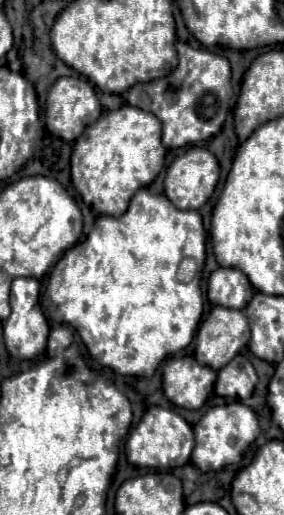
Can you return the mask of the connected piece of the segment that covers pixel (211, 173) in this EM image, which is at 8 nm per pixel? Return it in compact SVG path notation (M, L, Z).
M192 146L184 156L178 156L170 164L170 168L166 172L166 180L164 180L164 192L176 208L180 208L180 210L194 208L194 210L198 210L212 196L212 192L218 184L218 178L220 178L220 166L218 166L218 160L214 158L214 154L208 148Z

